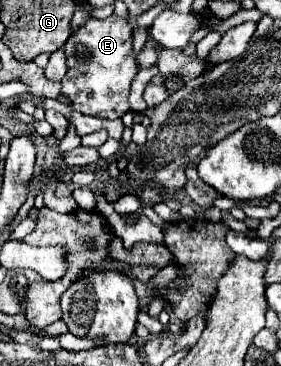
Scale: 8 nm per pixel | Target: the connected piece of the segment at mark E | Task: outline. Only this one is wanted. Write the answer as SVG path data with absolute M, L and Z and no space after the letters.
M108 17L86 21L64 45L68 59L68 73L62 79L62 93L72 101L72 107L84 115L94 115L102 119L120 119L128 105L128 91L134 75L138 73L132 55L132 29L136 19Z

